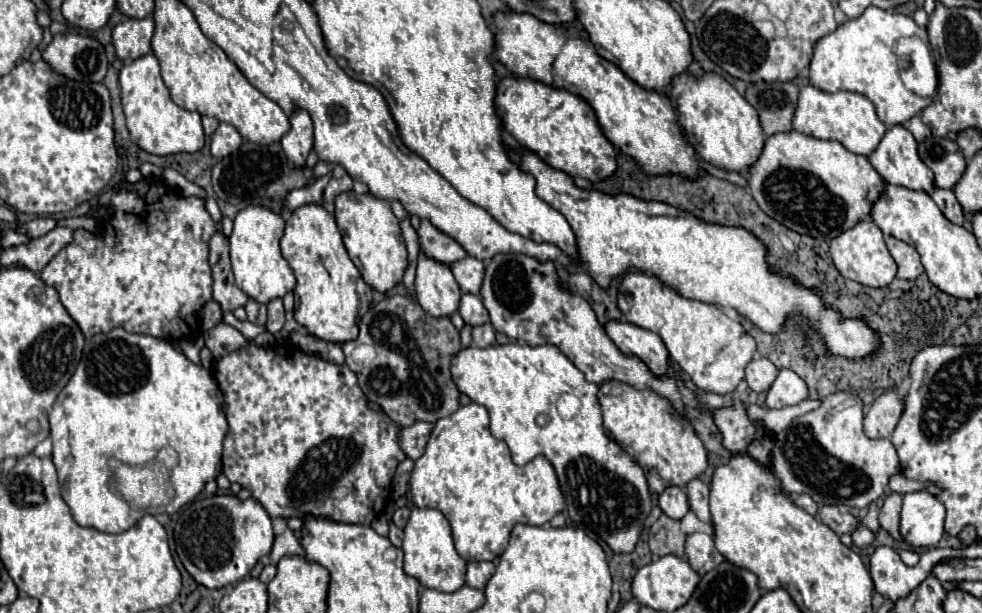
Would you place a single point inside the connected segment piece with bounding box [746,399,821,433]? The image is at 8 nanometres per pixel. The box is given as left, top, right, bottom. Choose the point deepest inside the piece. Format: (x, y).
(775, 419)

